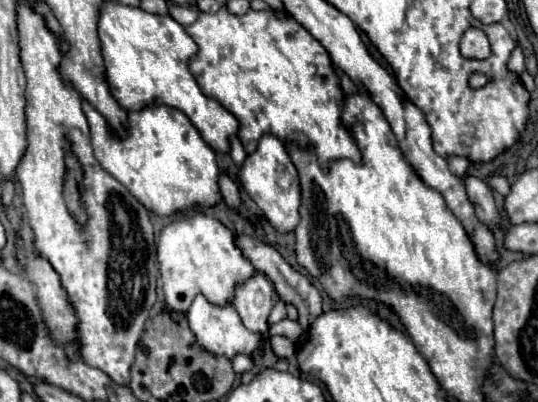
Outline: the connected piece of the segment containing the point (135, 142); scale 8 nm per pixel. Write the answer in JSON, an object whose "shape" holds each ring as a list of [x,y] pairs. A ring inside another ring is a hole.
{"shape":[[[82,100],[82,108],[90,124],[96,160],[106,172],[120,180],[146,210],[158,216],[172,216],[174,212],[190,210],[194,206],[212,208],[222,202],[216,154],[208,150],[200,132],[182,112],[170,106],[150,106],[140,112],[128,112],[130,130],[124,138],[118,138],[108,130],[102,114],[86,100]]]}

